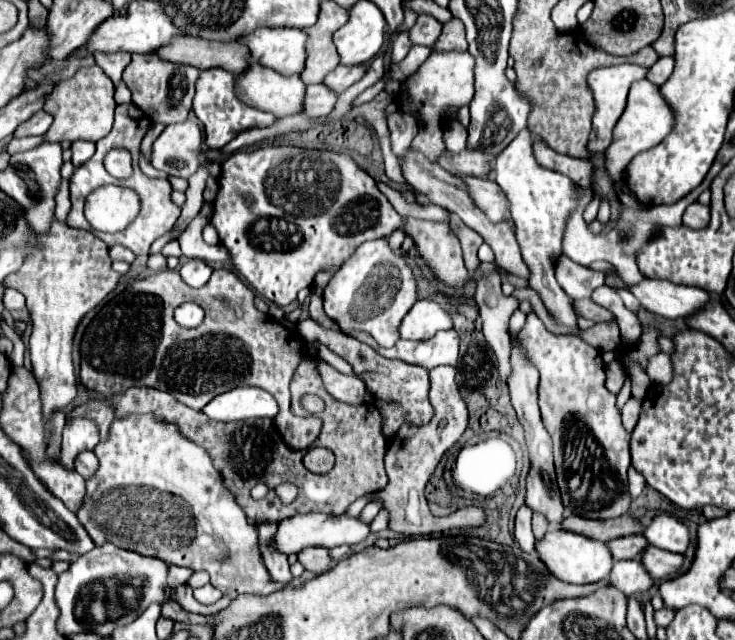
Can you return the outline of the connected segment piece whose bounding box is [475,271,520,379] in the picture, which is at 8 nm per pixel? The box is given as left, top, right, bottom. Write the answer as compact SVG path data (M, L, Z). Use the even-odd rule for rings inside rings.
M497 271L487 273L477 281L475 301L479 305L483 319L483 335L499 359L499 373L503 375L503 379L507 379L511 371L507 327L509 327L509 317L513 315L520 302L516 297L501 293L501 279Z

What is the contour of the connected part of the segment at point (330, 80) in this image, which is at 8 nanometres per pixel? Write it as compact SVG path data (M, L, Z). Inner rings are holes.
M363 63L363 65L339 65L335 71L331 71L331 75L327 75L327 79L323 83L339 95L345 89L349 89L353 83L357 83L367 73L367 67L369 67L367 63Z

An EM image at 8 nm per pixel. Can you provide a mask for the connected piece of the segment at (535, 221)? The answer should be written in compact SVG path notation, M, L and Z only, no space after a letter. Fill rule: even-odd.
M523 129L497 157L495 181L509 199L509 209L517 227L517 241L523 253L523 261L527 261L531 267L529 287L541 295L545 307L553 313L553 317L559 323L573 327L575 325L573 301L559 287L555 279L555 267L557 259L563 255L561 243L567 229L567 221L579 203L579 191L581 191L579 185L573 183L569 177L545 169L537 163L533 155L533 135L529 133L529 129Z

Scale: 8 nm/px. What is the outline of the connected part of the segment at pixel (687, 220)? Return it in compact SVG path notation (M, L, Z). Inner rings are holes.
M691 203L685 213L683 213L683 225L691 227L691 229L701 229L709 223L709 207L701 205L701 203Z

